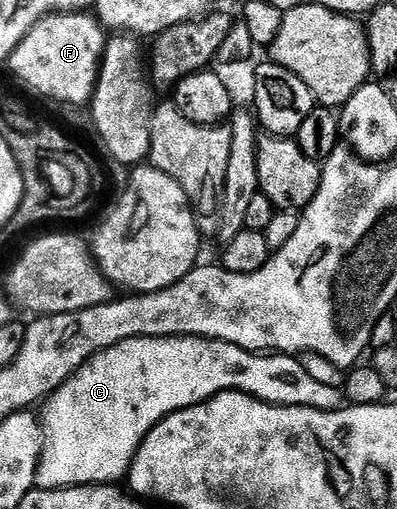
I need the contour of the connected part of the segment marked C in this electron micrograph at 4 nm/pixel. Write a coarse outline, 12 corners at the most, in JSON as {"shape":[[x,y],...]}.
{"shape":[[127,339],[48,396],[39,486],[112,485],[221,391],[339,411],[291,355]]}

